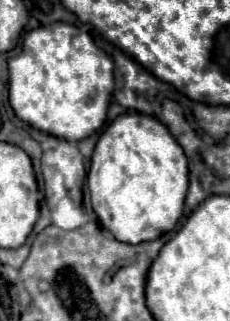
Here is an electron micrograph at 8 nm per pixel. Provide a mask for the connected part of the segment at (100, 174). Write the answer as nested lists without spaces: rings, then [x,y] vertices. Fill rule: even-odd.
[[[124,113],[118,115],[112,125],[108,125],[94,147],[88,171],[88,187],[92,195],[92,209],[98,215],[100,225],[118,241],[130,245],[156,241],[162,233],[172,231],[182,217],[184,199],[188,193],[188,161],[168,127],[156,117],[144,113]]]

